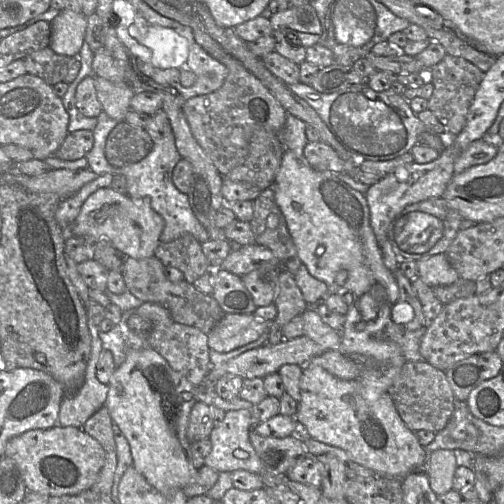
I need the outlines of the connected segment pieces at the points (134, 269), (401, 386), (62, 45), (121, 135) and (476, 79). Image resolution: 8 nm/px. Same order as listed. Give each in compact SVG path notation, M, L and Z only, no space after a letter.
M155 256L134 259L127 257L124 261L121 274L124 278L127 291L143 302L152 302L164 306L170 313L174 323L193 326L206 335L224 316L218 302L211 296L198 291L193 284L181 281L171 282L164 275L165 266Z
M406 361L388 391L406 426L413 432L439 432L445 428L455 410L456 397L445 372L427 362Z
M61 11L50 23L49 47L57 54L78 56L85 41L87 17L82 12Z
M119 122L109 133L105 144L105 157L110 165L134 164L151 151L153 141L144 128Z
M446 54L439 63L428 69L427 78L433 84L434 90L428 99L427 109L436 116L445 130L453 135L459 134L464 128L469 108L484 74L470 61L450 54Z

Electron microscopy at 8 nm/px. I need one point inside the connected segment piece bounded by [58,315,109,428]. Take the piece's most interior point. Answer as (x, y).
(76, 408)

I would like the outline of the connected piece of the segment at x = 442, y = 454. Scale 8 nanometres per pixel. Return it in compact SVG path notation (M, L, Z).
M440 449L428 456L426 472L432 490L442 496L453 490L453 480L458 467L453 450Z

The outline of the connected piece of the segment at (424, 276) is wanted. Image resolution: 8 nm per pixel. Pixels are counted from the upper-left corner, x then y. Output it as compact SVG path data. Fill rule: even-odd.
M444 253L416 261L418 277L430 287L449 285L459 277Z

